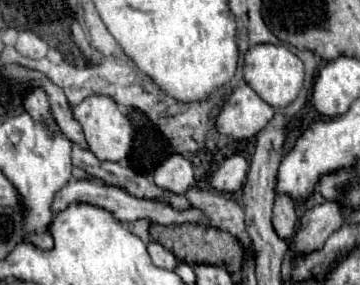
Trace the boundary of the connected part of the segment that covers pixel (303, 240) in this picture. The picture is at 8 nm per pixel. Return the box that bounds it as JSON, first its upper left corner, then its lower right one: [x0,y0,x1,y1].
[291,201,343,255]

